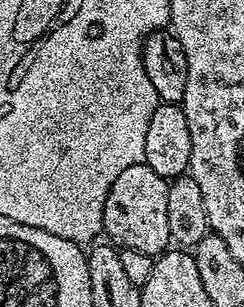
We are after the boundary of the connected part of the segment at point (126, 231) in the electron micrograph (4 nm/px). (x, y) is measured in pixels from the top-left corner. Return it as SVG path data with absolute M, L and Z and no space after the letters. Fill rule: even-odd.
M145 163L131 165L115 177L111 193L103 205L103 231L118 248L135 249L151 256L162 254L170 246L167 233L167 189L170 180L159 177Z

